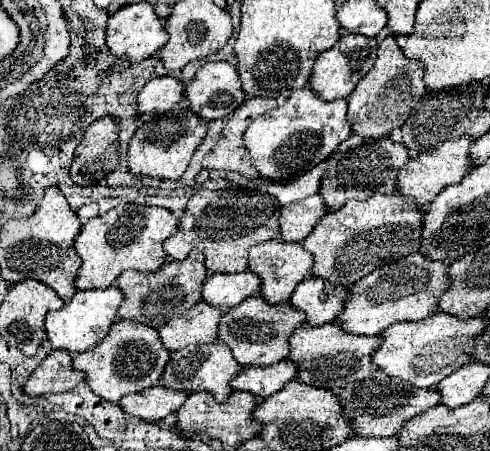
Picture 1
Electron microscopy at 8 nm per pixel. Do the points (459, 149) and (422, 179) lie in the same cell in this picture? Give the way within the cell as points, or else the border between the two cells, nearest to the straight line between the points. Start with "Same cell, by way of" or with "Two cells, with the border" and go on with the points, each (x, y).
Same cell, by way of (432, 165)

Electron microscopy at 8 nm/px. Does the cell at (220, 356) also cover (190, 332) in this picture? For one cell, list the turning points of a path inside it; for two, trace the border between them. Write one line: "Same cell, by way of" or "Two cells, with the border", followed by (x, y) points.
Two cells, with the border (172, 352), (178, 351), (179, 349), (184, 349), (188, 346), (202, 346), (202, 344), (214, 343), (215, 341), (218, 341)

